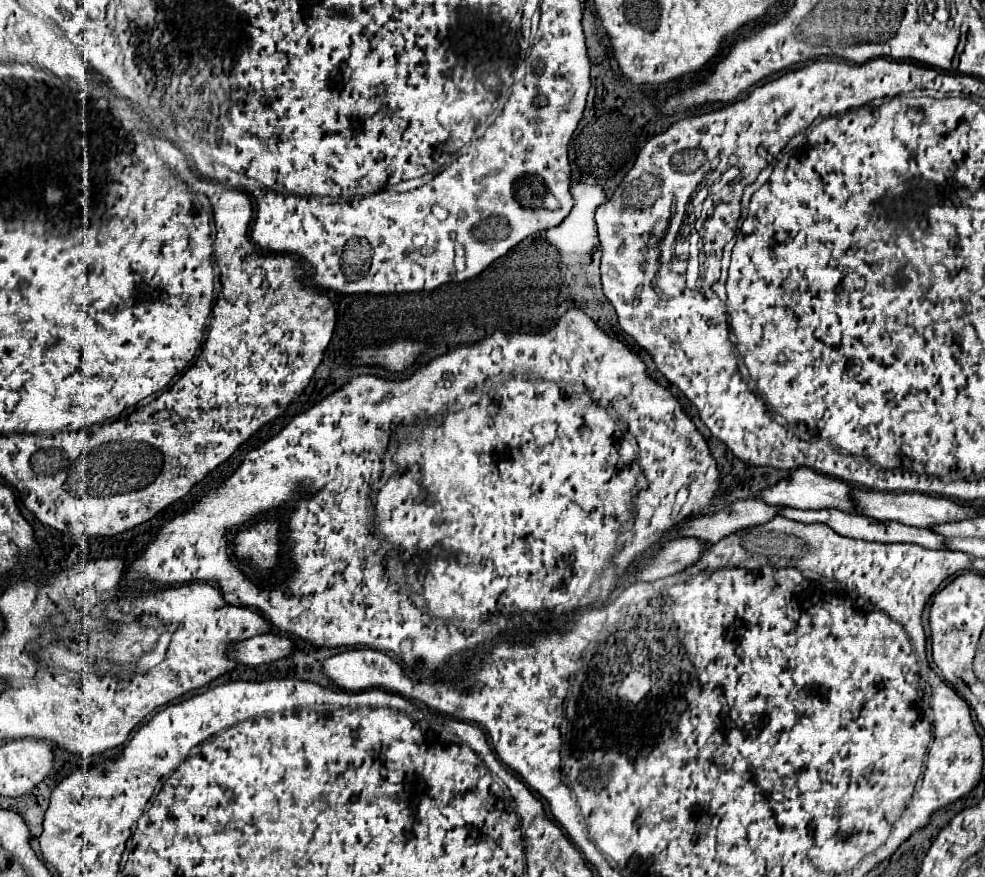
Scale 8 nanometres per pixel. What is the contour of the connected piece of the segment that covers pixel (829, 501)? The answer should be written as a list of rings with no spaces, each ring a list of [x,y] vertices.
[[[800,467],[796,471],[792,471],[792,475],[780,483],[776,483],[774,487],[762,491],[758,497],[762,501],[766,501],[768,505],[782,505],[782,507],[796,507],[796,509],[822,509],[822,507],[838,507],[842,511],[850,511],[850,513],[858,513],[858,509],[854,509],[854,499],[850,499],[850,491],[854,491],[848,483],[840,481],[840,479],[832,479],[832,477],[824,477],[822,473],[816,473],[812,469]]]

